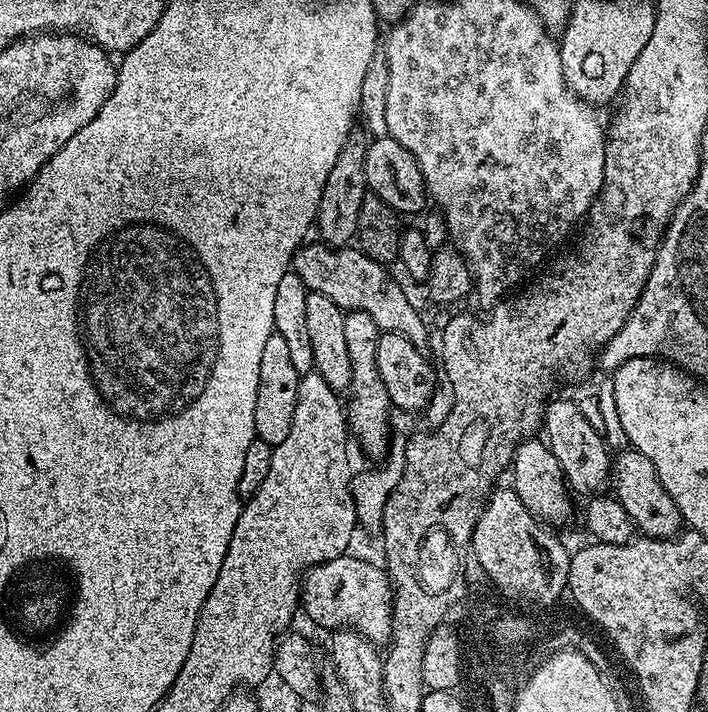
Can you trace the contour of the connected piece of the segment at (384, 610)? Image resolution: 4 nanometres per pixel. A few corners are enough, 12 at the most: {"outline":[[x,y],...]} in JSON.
{"outline":[[345,554],[304,573],[302,612],[320,628],[387,645],[392,581]]}

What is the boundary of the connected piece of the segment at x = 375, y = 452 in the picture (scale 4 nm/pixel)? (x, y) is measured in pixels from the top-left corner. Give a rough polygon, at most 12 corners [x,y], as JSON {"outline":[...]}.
{"outline":[[348,312],[346,423],[372,462],[388,453],[394,412],[378,374],[381,331]]}

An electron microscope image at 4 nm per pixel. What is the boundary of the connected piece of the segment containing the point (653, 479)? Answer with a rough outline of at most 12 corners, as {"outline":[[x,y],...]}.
{"outline":[[617,451],[610,488],[643,535],[681,531],[674,498],[654,462]]}

